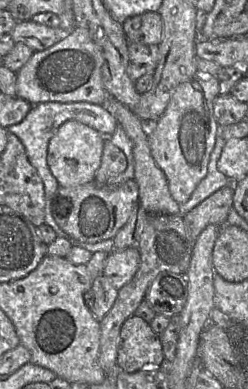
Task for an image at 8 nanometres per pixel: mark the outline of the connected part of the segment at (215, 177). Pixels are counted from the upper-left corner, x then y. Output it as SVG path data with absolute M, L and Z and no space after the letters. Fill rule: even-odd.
M219 131L215 146L210 155L207 174L198 184L190 199L186 203L180 205L181 216L185 216L189 211L199 205L210 195L230 183L230 180L217 169L217 162L221 156L225 143L226 141L222 138Z

